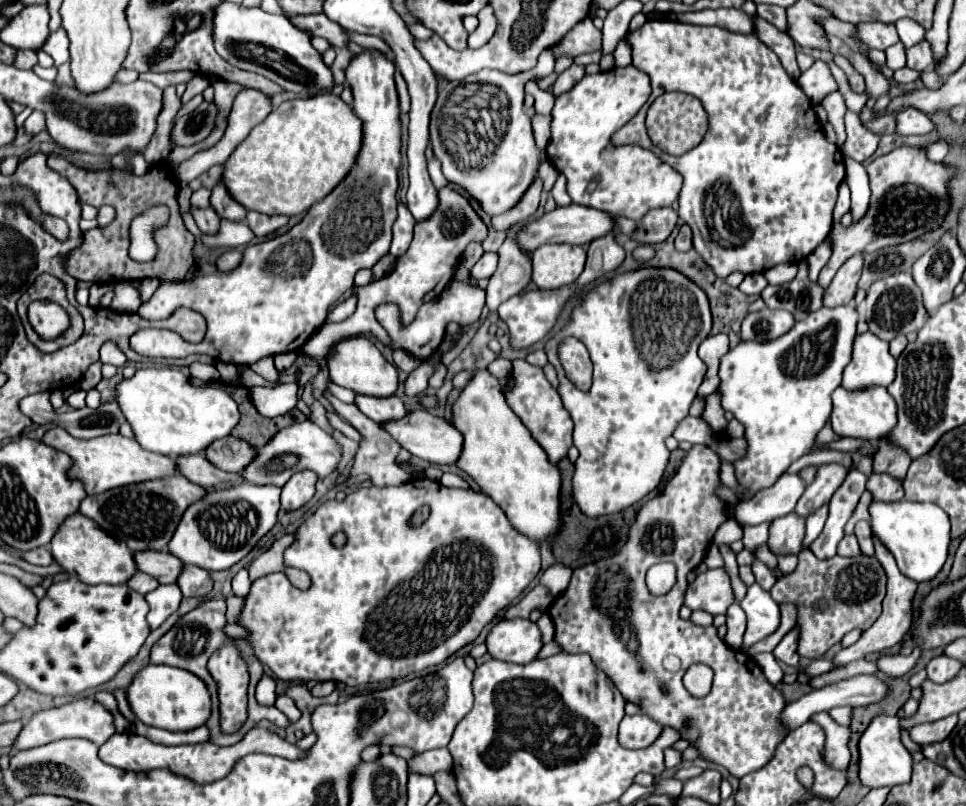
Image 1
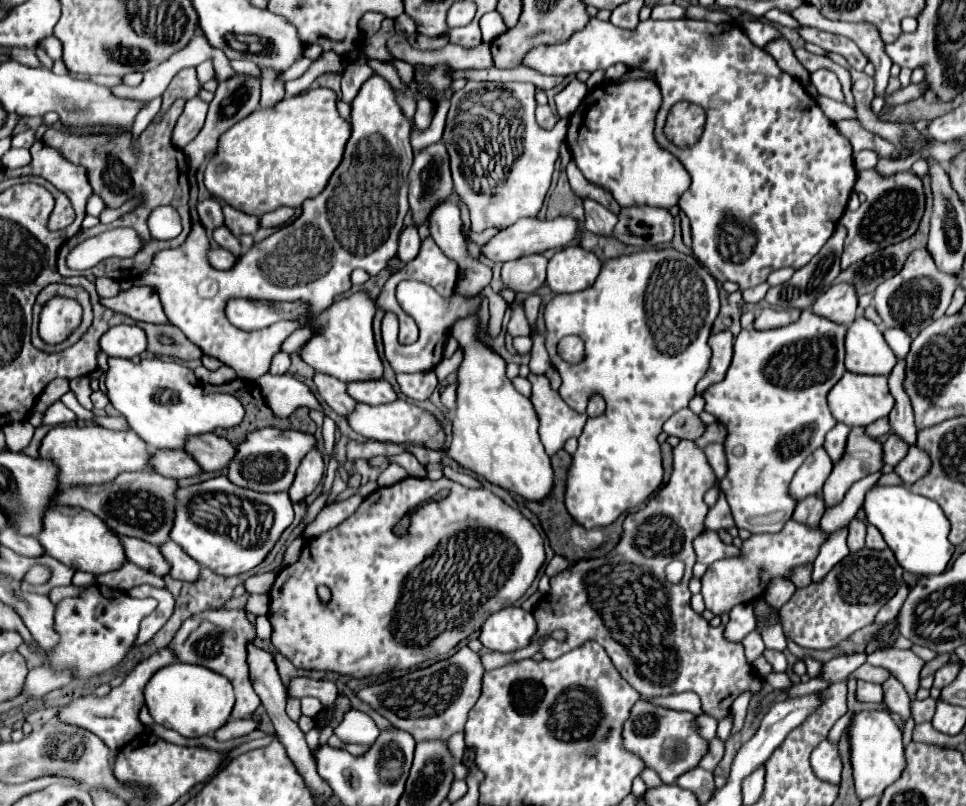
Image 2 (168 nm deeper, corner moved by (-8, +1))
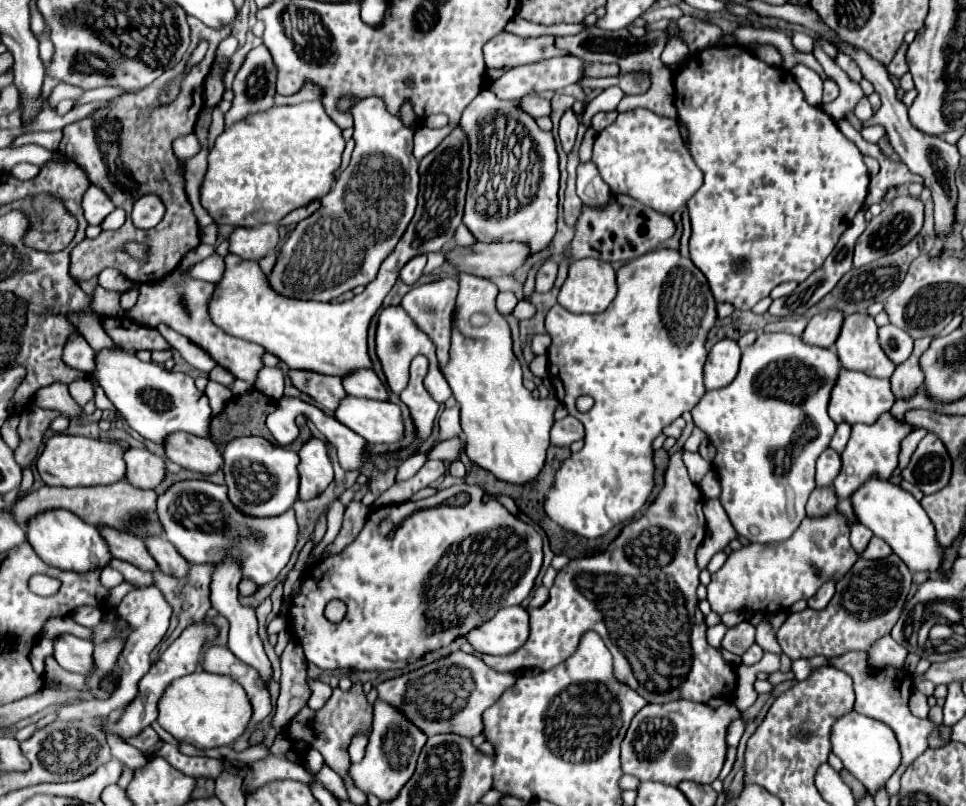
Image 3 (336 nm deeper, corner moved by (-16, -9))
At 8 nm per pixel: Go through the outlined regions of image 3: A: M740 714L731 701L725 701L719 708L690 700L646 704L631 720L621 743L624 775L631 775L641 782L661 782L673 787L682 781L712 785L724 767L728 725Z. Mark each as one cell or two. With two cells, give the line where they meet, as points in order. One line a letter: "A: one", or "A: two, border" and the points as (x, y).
A: one

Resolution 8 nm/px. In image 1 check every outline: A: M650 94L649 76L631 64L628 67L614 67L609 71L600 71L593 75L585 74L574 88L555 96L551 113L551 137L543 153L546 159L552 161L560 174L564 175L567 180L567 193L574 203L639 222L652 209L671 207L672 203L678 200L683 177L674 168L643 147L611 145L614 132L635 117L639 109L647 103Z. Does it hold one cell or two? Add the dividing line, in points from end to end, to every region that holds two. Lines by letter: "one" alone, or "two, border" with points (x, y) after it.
A: one

